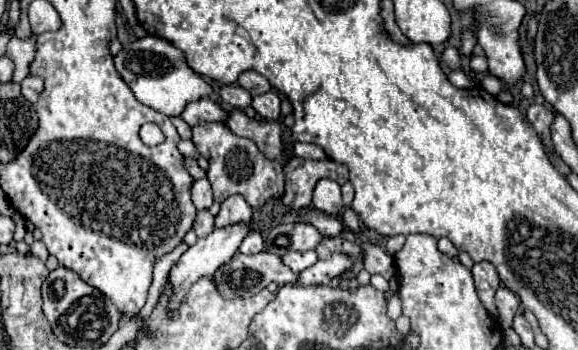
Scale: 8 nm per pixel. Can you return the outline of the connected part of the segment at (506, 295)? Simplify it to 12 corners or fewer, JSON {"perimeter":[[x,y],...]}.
{"perimeter":[[501,286],[495,292],[501,326],[509,328],[517,296]]}

